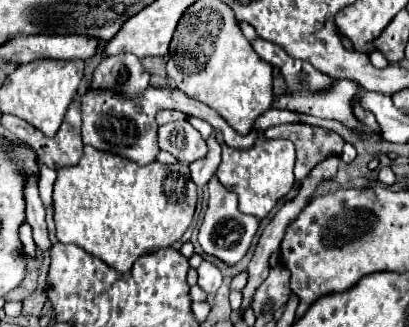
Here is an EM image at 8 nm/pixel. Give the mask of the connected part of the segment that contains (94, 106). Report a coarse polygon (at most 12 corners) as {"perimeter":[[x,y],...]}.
{"perimeter":[[176,87],[80,97],[82,143],[138,165],[160,151],[154,119],[174,109],[210,119],[228,147],[250,149],[216,111]]}

